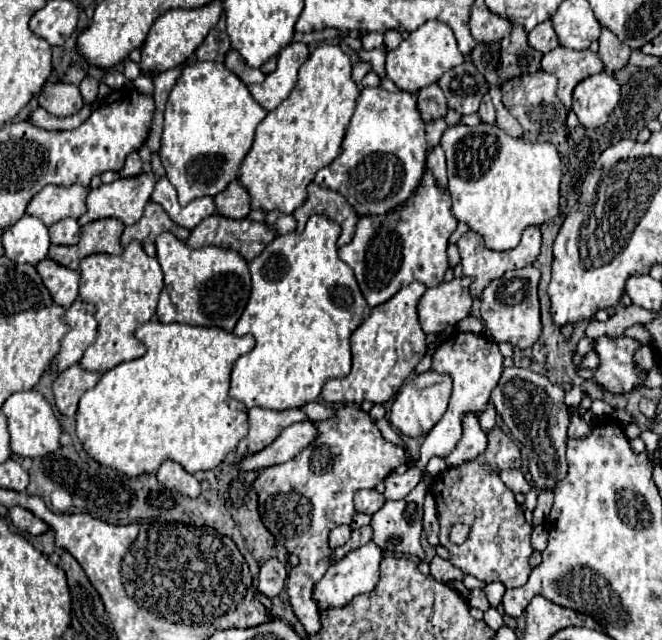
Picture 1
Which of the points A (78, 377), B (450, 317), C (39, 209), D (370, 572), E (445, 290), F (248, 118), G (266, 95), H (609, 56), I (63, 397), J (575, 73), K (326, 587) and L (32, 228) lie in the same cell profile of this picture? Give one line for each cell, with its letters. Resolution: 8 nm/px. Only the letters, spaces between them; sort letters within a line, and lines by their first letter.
A I
B E
C
D K
F
G
H
J
L

